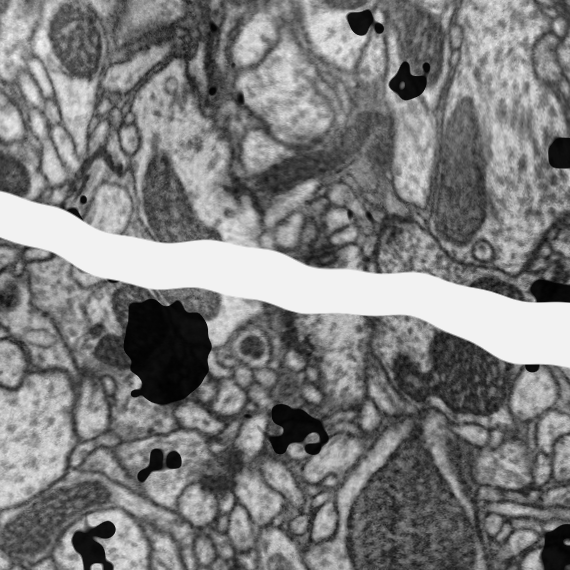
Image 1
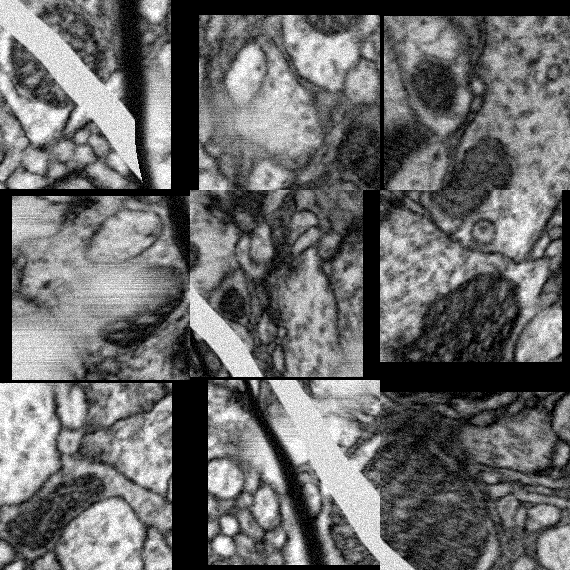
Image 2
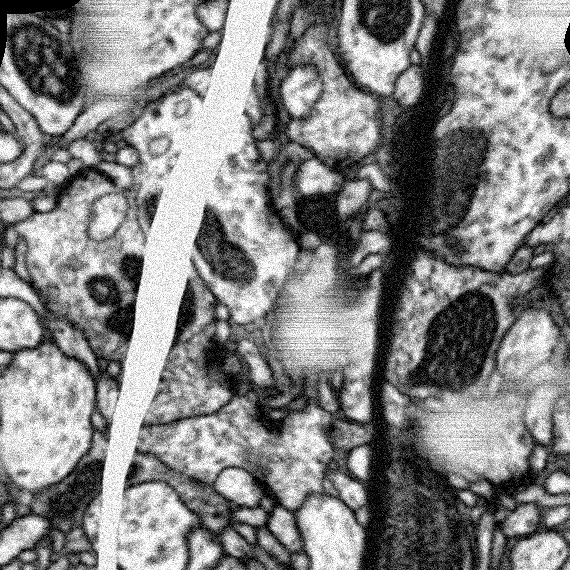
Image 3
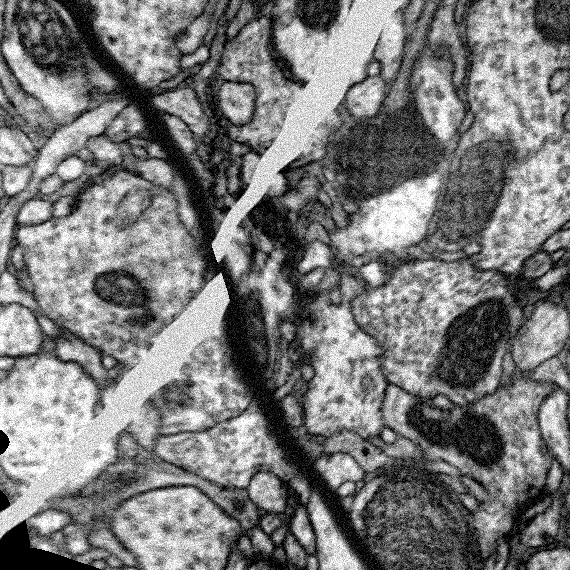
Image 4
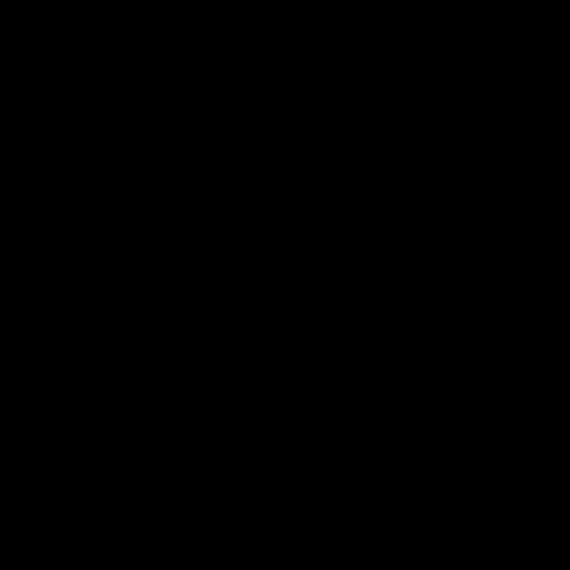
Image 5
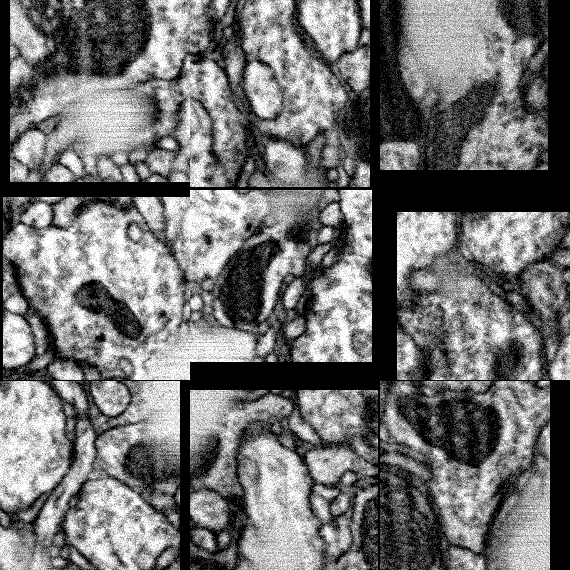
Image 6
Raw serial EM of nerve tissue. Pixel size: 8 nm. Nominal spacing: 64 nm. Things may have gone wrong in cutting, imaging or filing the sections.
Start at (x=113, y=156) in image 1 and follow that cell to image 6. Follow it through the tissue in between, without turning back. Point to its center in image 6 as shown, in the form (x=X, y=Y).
(x=149, y=203)

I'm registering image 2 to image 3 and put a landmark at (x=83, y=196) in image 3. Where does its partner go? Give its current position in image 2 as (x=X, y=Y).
(x=98, y=217)

